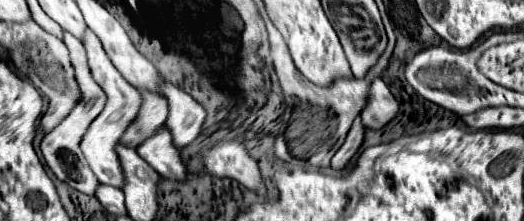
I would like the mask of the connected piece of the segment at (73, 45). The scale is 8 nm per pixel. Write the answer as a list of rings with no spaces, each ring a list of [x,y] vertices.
[[[64,32],[64,44],[70,50],[70,58],[72,58],[72,64],[76,68],[76,80],[78,80],[78,84],[82,88],[84,100],[70,112],[68,118],[64,118],[50,134],[44,136],[40,148],[42,148],[42,156],[44,156],[46,164],[58,176],[58,180],[62,180],[68,186],[80,190],[82,194],[94,196],[96,194],[96,188],[100,186],[100,180],[96,180],[96,174],[88,168],[88,162],[84,160],[84,154],[80,152],[80,140],[82,140],[84,132],[88,130],[88,124],[92,124],[92,120],[102,112],[104,100],[106,100],[106,92],[92,80],[92,74],[90,74],[90,68],[88,68],[88,62],[86,62],[86,52],[84,52],[82,42],[78,38],[74,38],[72,34]]]

